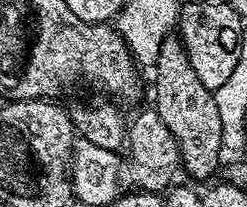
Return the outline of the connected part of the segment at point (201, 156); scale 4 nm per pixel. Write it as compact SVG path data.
M170 36L161 44L161 50L157 55L156 64L153 67L155 73L155 110L158 121L169 128L173 140L177 140L177 148L181 152L183 161L182 169L187 170L191 178L211 178L215 174L215 169L219 166L219 153L225 150L223 144L223 133L221 132L221 115L217 113L217 100L205 84L201 84L201 79L197 77L197 72L193 72L193 64L189 64L189 56L183 47L183 41L178 36Z

